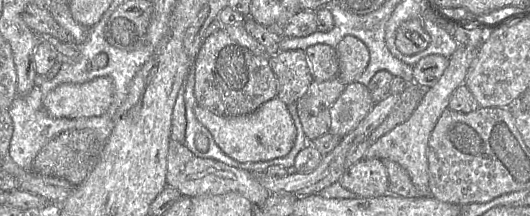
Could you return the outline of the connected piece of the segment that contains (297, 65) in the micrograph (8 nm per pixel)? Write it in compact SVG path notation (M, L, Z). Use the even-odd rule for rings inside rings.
M303 50L279 51L269 57L269 66L277 79L277 96L286 105L297 103L313 77Z

